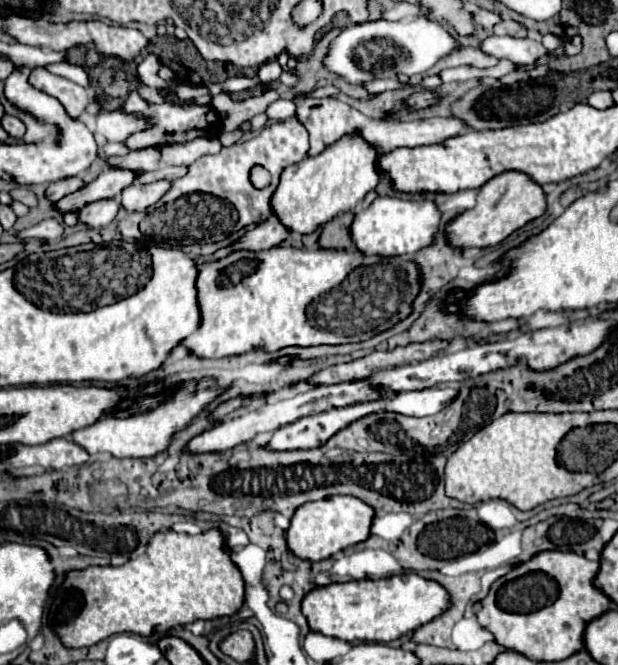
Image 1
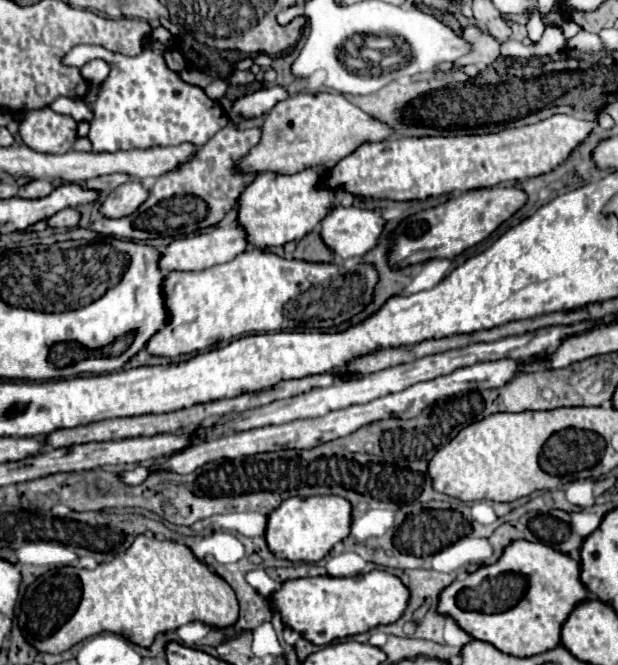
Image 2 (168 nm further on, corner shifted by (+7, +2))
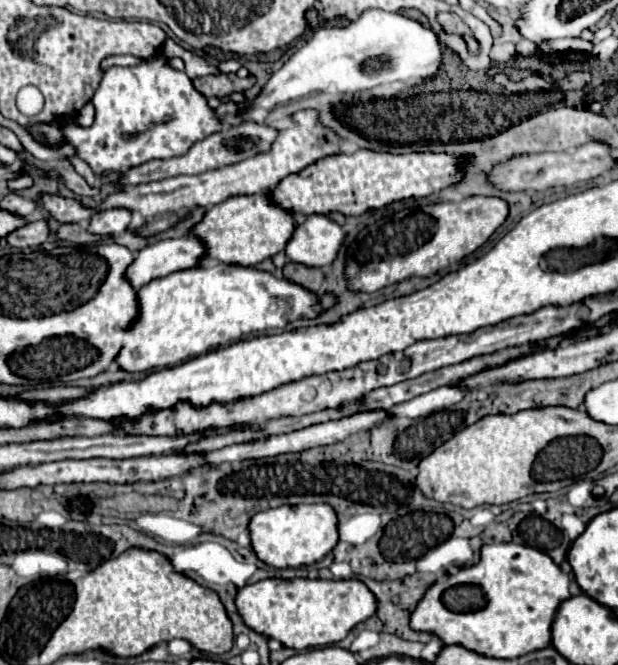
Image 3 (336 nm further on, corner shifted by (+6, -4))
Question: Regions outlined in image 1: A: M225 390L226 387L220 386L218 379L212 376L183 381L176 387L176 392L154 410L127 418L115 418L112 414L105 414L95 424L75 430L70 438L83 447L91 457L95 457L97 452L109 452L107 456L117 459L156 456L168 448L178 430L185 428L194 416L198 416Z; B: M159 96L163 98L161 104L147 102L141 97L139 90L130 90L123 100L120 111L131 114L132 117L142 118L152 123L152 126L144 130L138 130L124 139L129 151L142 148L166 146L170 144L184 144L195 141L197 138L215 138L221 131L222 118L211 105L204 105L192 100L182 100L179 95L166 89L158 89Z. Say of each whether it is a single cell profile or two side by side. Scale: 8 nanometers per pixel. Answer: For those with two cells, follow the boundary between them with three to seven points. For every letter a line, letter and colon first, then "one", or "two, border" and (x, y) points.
A: one
B: one

